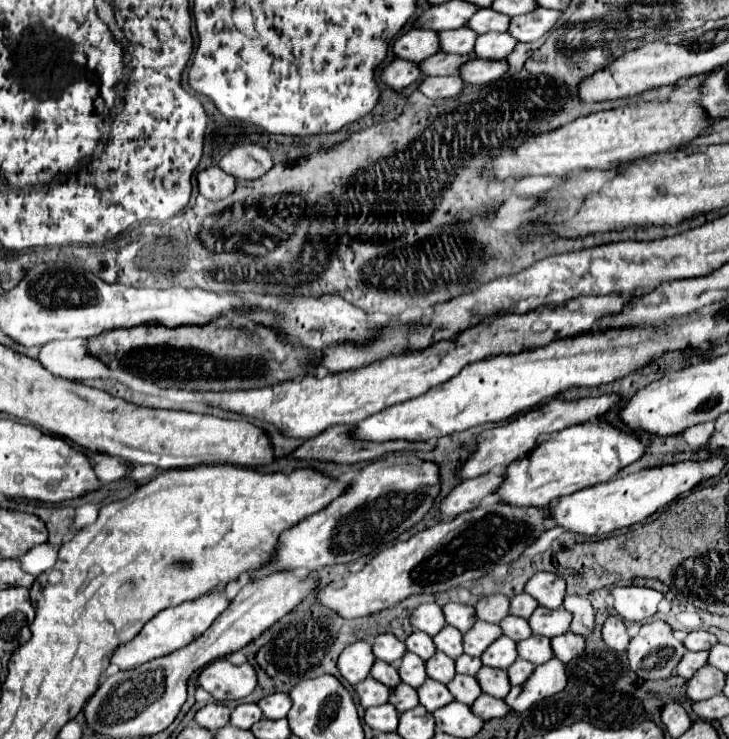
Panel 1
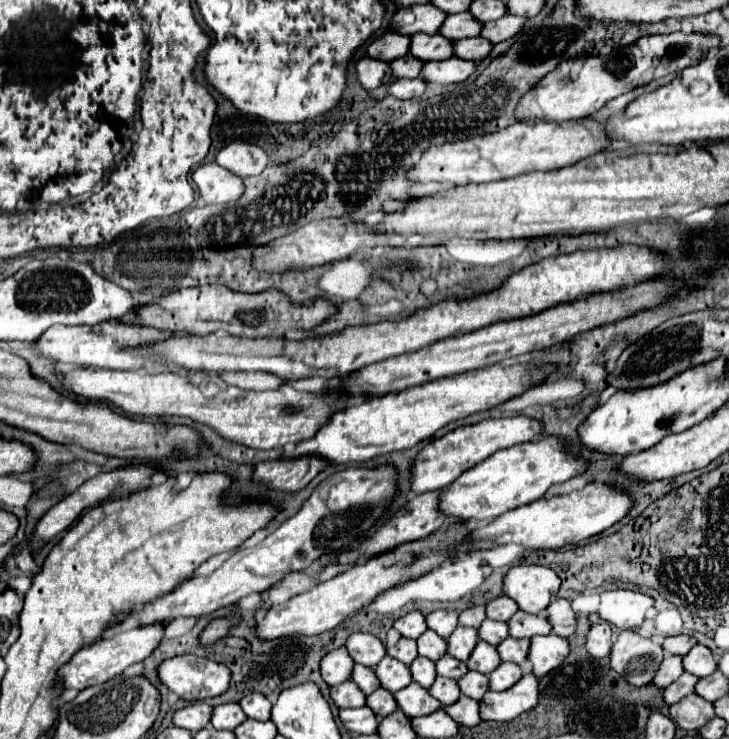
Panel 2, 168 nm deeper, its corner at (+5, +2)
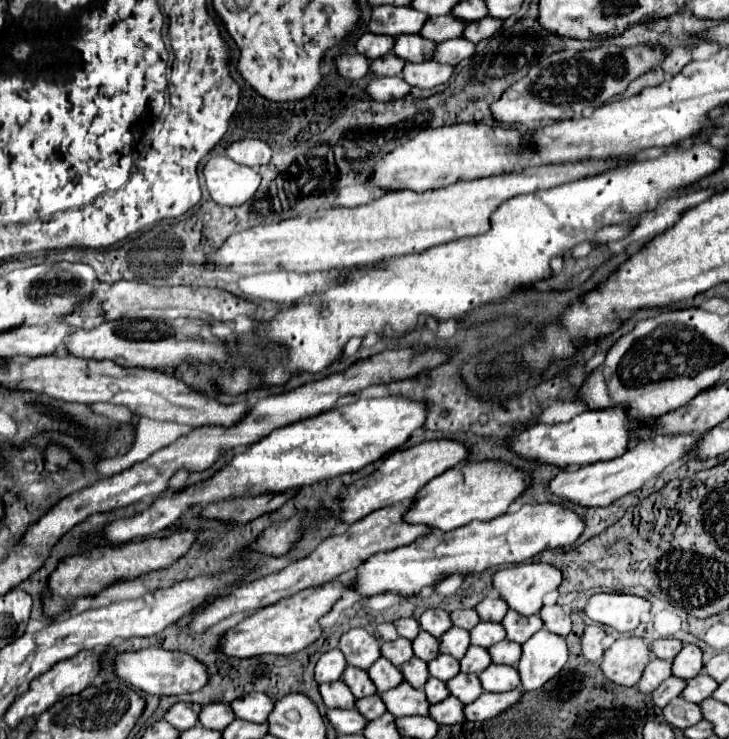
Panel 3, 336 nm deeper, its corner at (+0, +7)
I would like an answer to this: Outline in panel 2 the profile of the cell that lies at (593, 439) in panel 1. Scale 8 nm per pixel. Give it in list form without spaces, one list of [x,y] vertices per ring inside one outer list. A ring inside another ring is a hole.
[[[555,437],[521,443],[521,445],[497,451],[495,455],[487,457],[479,465],[463,471],[447,489],[441,491],[439,511],[445,517],[453,517],[459,523],[467,523],[471,519],[491,521],[515,507],[541,499],[551,485],[563,483],[583,473],[585,469],[587,469],[587,463],[571,455],[567,445],[563,445]]]

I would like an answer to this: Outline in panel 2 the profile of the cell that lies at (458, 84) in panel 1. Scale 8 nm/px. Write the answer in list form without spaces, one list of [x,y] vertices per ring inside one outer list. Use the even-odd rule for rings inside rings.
[[[421,77],[415,79],[397,79],[387,87],[387,93],[397,99],[411,99],[417,95],[423,95],[427,89],[427,83]]]

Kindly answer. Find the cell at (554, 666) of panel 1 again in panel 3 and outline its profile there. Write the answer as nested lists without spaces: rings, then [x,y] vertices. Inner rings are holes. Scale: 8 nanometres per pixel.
[[[516,688],[516,690],[510,690],[510,692],[504,692],[504,694],[494,694],[494,692],[484,692],[478,700],[474,700],[472,704],[464,706],[464,714],[466,714],[466,720],[490,720],[498,714],[502,714],[504,710],[512,708],[514,704],[520,702],[524,690],[522,688]]]

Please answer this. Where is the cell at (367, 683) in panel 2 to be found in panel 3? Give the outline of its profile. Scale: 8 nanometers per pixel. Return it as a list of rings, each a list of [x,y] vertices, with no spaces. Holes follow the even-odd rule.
[[[348,666],[344,670],[344,682],[350,686],[350,690],[356,698],[364,698],[364,696],[370,696],[370,694],[376,692],[376,686],[370,682],[368,672],[362,670],[362,668]]]

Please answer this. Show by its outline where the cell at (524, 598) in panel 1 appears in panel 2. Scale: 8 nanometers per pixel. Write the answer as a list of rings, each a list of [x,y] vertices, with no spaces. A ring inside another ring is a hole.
[[[503,595],[485,605],[485,613],[493,621],[509,621],[515,611],[517,611],[515,601],[511,601],[509,597],[503,597]]]

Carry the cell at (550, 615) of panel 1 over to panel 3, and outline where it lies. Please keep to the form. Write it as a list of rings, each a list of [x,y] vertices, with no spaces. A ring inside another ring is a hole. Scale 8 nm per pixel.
[[[508,612],[502,620],[502,626],[506,628],[506,638],[518,644],[524,644],[532,634],[536,634],[544,624],[540,620],[540,616],[532,614],[532,616],[522,616],[518,612]]]

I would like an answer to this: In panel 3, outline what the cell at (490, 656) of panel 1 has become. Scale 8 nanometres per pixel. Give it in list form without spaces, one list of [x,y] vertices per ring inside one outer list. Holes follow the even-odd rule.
[[[470,646],[466,656],[460,660],[462,672],[472,672],[472,674],[484,672],[484,668],[488,668],[490,664],[492,664],[492,658],[488,656],[488,650],[476,648],[476,646]]]

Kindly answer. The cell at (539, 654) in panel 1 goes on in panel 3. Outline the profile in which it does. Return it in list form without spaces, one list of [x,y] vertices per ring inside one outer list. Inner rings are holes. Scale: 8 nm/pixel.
[[[502,640],[502,642],[494,644],[492,648],[488,648],[488,652],[490,652],[494,664],[510,664],[510,666],[516,666],[520,662],[522,646],[520,644],[512,644],[510,640]]]

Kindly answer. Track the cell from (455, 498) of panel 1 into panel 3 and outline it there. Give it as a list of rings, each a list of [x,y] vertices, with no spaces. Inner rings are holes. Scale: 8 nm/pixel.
[[[406,500],[406,502],[400,502],[400,504],[388,506],[388,508],[380,508],[372,514],[364,516],[362,520],[350,524],[344,532],[326,538],[310,556],[306,556],[300,562],[294,562],[294,564],[286,566],[282,572],[270,574],[266,578],[248,582],[248,584],[240,584],[230,594],[214,598],[210,604],[206,604],[202,608],[202,612],[194,614],[194,620],[190,622],[190,628],[194,632],[204,632],[206,628],[210,627],[214,627],[215,630],[215,626],[220,620],[228,618],[234,612],[274,604],[282,598],[298,594],[300,590],[304,590],[308,586],[318,586],[318,584],[330,582],[330,580],[334,580],[334,578],[338,578],[346,572],[356,570],[360,564],[364,564],[364,560],[368,560],[376,552],[390,552],[392,548],[400,548],[404,544],[410,544],[412,540],[424,536],[424,532],[432,530],[432,528],[424,528],[424,524],[404,524],[404,512],[408,512],[408,508],[412,508],[412,504],[414,504],[414,500]]]

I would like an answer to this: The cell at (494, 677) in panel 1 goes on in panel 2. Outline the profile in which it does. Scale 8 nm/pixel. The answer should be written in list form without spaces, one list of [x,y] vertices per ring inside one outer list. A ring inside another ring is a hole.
[[[469,671],[465,677],[461,677],[457,681],[457,685],[459,685],[461,695],[479,701],[485,695],[485,691],[487,691],[487,675],[483,675],[483,673],[471,673]]]

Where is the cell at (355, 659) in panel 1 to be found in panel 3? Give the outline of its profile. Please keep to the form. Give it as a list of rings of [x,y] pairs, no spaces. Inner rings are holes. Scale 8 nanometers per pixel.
[[[338,648],[322,654],[318,664],[316,664],[316,680],[318,680],[318,684],[340,680],[340,672],[344,672],[346,666],[348,664],[344,660],[344,654]]]

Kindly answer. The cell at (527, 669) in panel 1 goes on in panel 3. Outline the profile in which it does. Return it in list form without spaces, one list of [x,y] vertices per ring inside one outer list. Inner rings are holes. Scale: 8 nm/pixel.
[[[490,664],[480,674],[482,688],[486,692],[508,692],[520,686],[520,674],[514,666],[502,666],[502,664]]]

